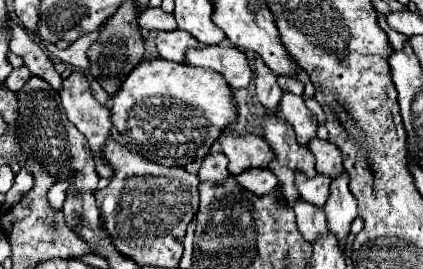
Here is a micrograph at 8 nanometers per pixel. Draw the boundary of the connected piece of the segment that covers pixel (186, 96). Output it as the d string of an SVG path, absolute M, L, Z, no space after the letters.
M143 59L127 75L123 85L119 87L119 93L111 95L111 101L111 123L119 133L121 143L127 145L131 153L167 167L203 159L209 153L211 145L217 141L219 133L237 121L231 87L219 73L203 67L191 67L185 63L169 63L165 59Z

